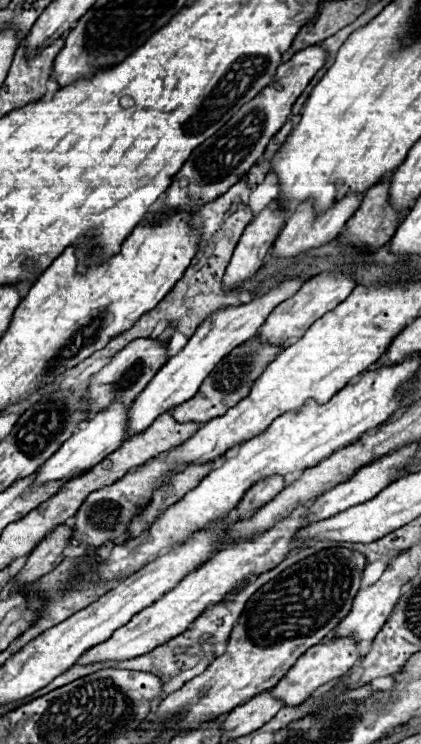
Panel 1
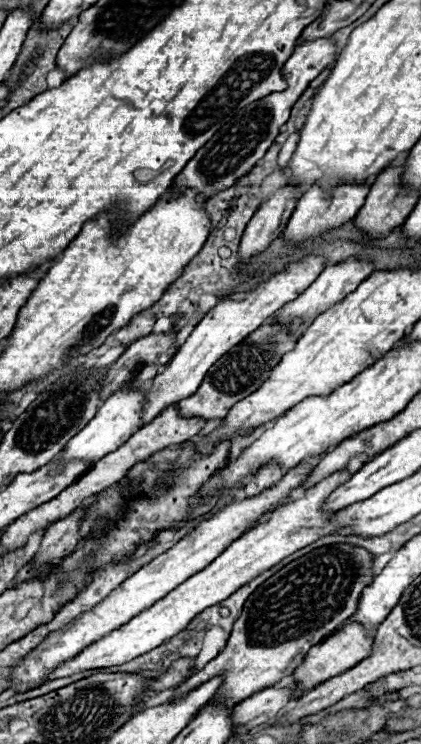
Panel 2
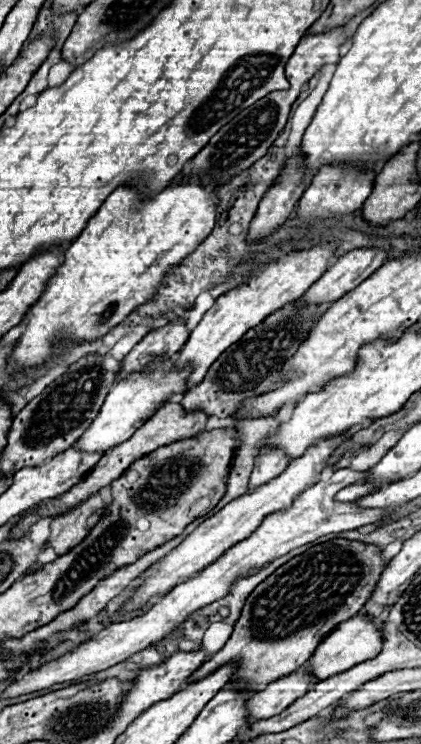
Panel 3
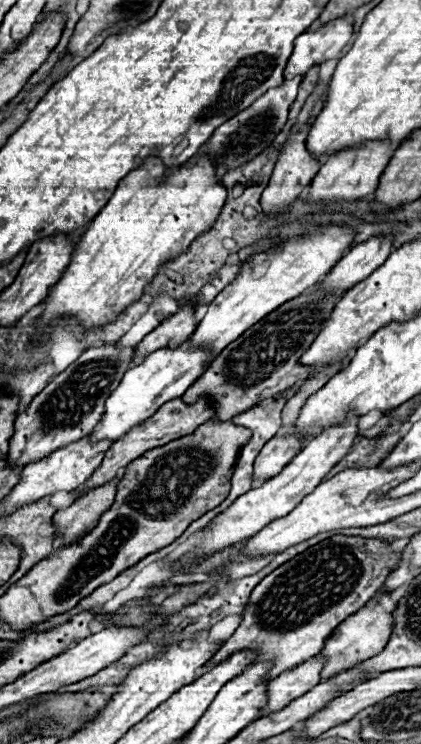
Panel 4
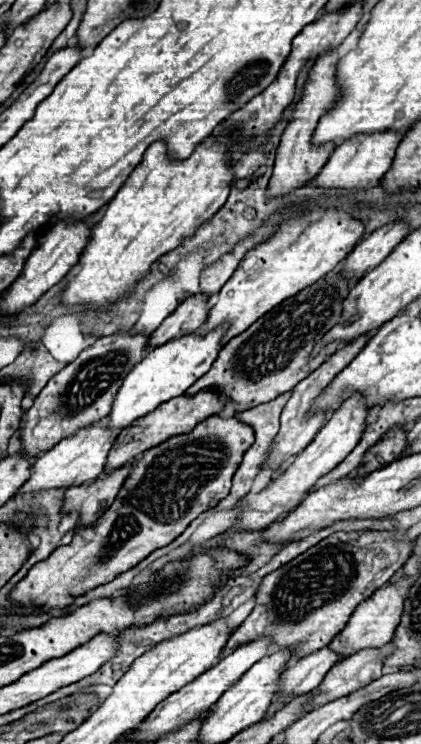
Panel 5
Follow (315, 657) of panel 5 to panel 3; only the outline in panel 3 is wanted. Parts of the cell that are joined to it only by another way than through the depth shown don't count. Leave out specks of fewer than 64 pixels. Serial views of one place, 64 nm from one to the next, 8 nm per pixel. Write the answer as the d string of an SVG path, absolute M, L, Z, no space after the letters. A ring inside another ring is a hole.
M308 666L298 668L290 676L282 676L282 680L274 680L274 684L268 684L266 690L258 692L248 702L250 724L282 712L282 708L288 708L298 696L308 692L310 684L316 684L316 678Z

